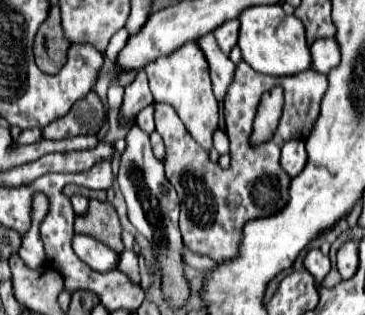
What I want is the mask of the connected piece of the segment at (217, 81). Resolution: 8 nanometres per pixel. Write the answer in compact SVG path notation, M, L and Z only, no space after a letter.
M206 34L204 38L198 40L200 48L204 48L204 56L208 58L210 64L210 76L212 76L212 86L214 86L214 96L218 102L224 102L224 96L232 84L236 64L216 46L214 34Z

